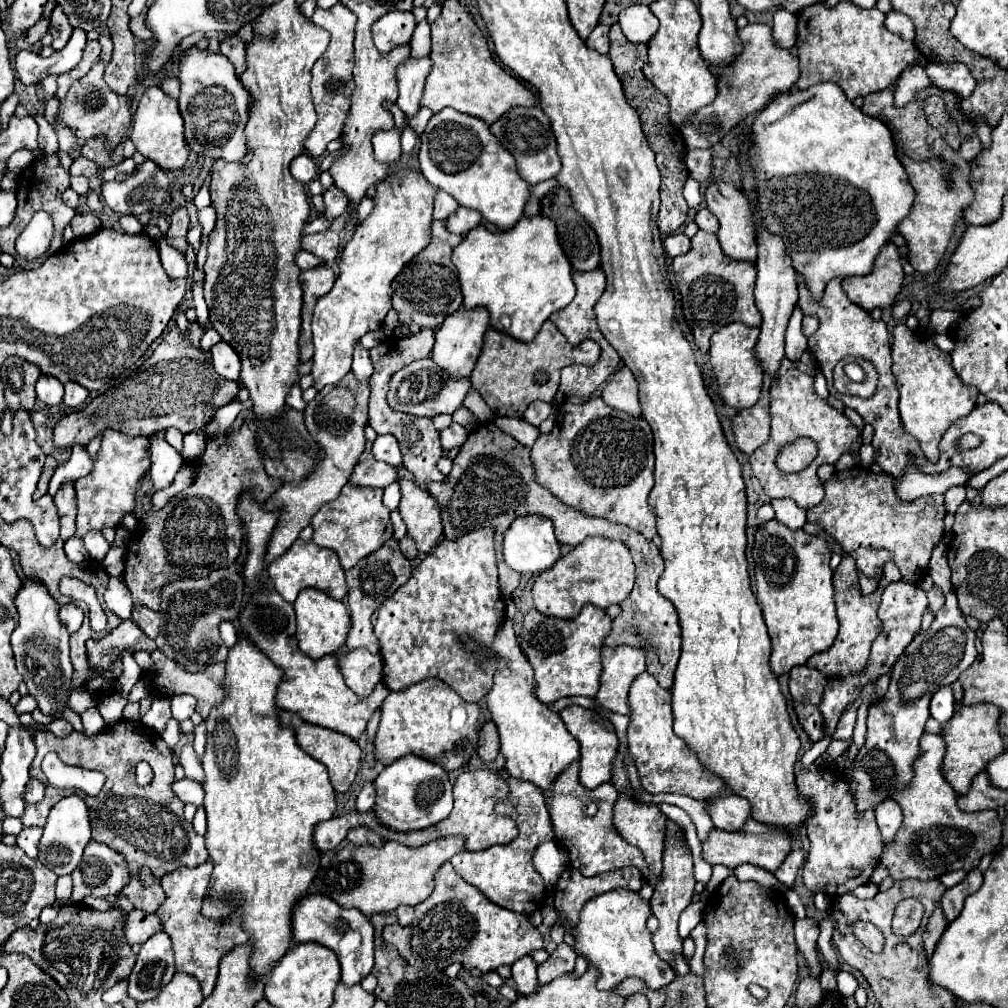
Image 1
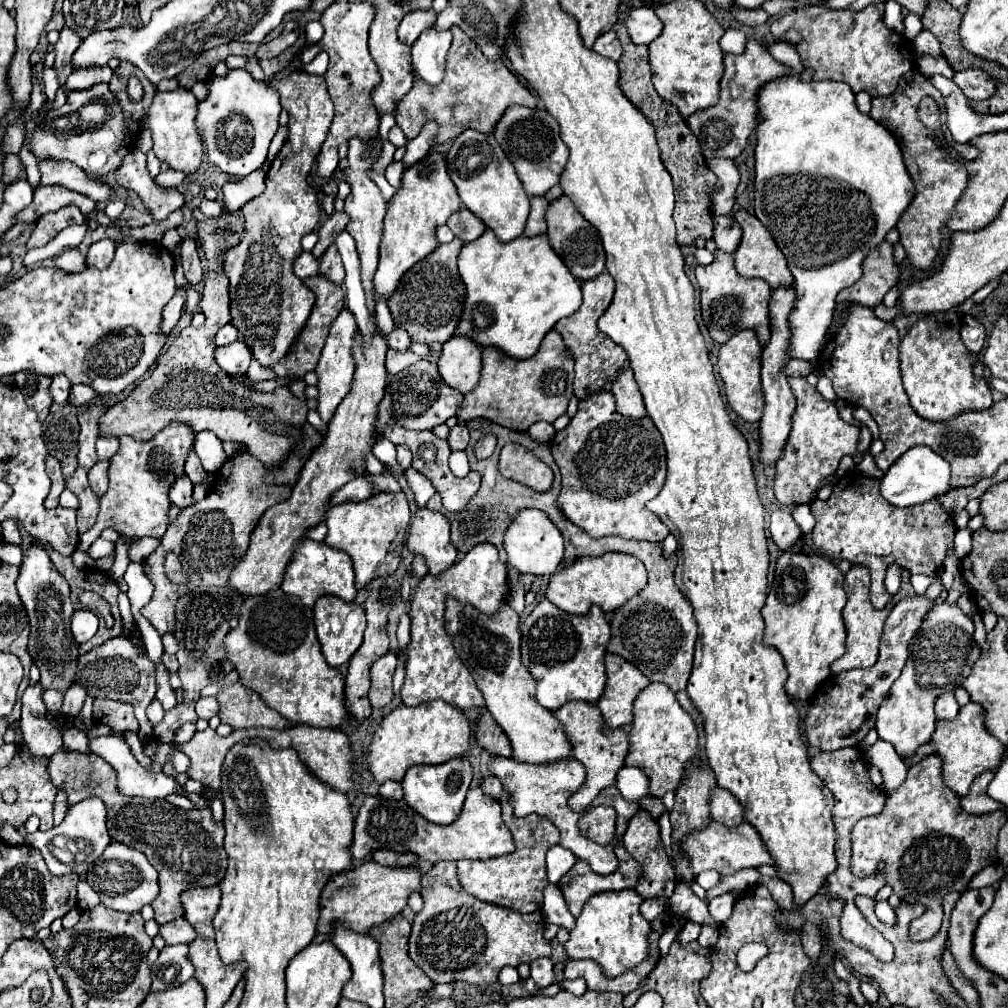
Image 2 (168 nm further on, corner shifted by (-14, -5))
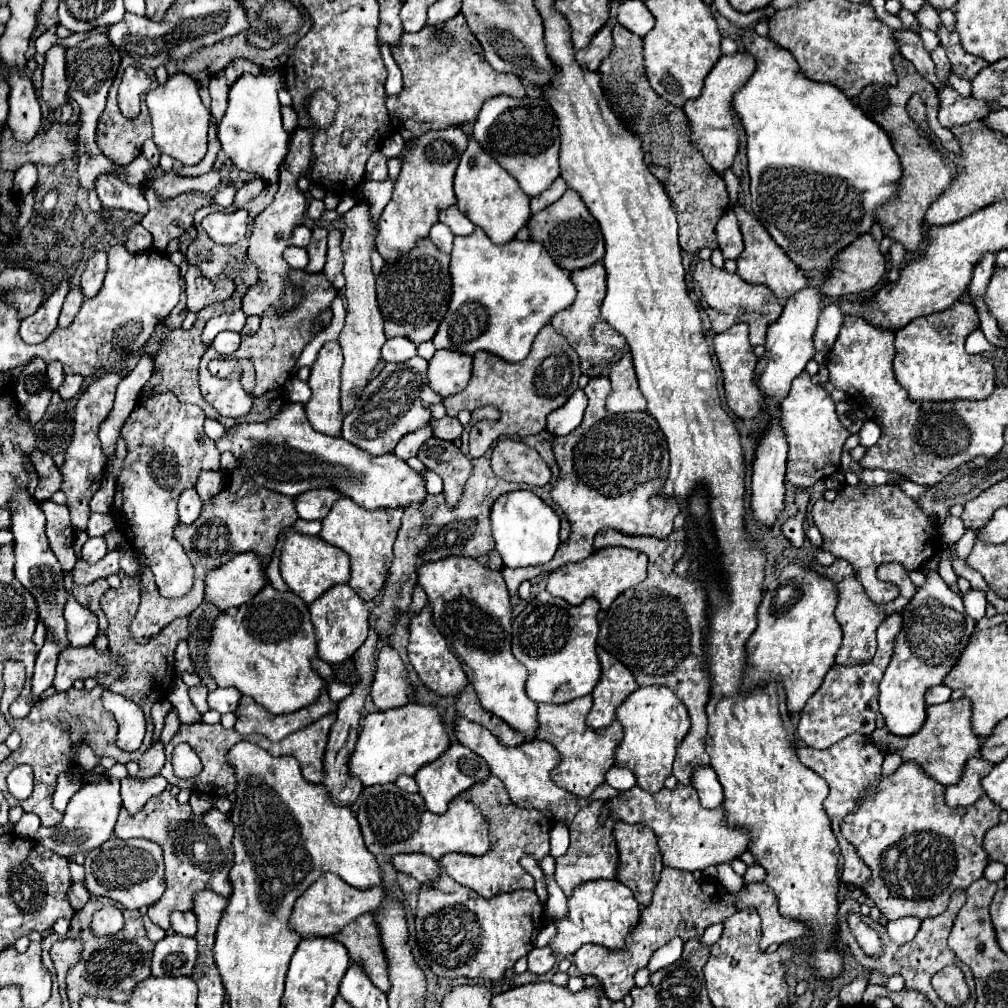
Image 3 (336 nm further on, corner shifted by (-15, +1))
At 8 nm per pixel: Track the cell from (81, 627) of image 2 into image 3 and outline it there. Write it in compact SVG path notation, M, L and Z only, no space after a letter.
M72 596L68 598L64 608L64 620L68 644L74 648L90 646L98 636L98 618L88 608L80 606Z

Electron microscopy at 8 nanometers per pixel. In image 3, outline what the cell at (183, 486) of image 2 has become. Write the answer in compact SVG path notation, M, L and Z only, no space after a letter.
M190 488L190 490L184 490L180 494L180 500L178 500L178 514L180 514L180 522L182 524L192 524L202 512L202 500L198 498L196 490Z

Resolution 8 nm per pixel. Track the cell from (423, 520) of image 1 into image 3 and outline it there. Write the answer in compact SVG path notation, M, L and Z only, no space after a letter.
M448 558L432 564L424 564L420 568L418 584L424 588L428 596L428 604L432 608L434 626L448 640L450 648L462 662L462 670L468 676L468 682L474 686L474 692L480 698L484 710L500 716L518 732L524 732L526 738L536 734L536 702L528 700L524 692L524 676L528 676L526 668L512 656L510 640L512 640L512 604L506 590L506 582L500 572L490 570L474 558Z

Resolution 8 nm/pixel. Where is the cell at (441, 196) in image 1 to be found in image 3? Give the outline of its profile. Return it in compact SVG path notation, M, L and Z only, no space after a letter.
M434 224L432 226L432 230L430 230L430 236L428 236L434 244L436 244L436 248L438 250L442 250L442 252L446 252L446 254L450 254L450 250L452 250L452 240L454 240L454 236L452 236L452 232L444 226L444 224Z

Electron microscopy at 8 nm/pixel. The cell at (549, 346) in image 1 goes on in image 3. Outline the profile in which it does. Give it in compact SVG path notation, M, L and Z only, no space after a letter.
M546 324L532 342L530 354L516 364L508 364L490 352L476 352L472 356L472 378L468 386L448 400L444 400L446 416L456 416L460 410L476 410L480 406L494 406L502 418L496 422L478 422L470 430L470 456L480 458L490 444L502 436L530 436L546 428L546 416L564 406L570 394L578 388L580 362L576 350L568 340Z

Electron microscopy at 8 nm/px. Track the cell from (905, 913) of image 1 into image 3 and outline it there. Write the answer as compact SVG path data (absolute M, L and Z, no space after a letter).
M904 762L894 774L882 776L874 786L866 788L864 798L842 820L840 828L842 836L856 846L860 858L872 872L868 884L864 884L862 888L862 894L880 908L886 920L898 920L906 916L924 920L942 914L948 906L950 894L956 888L966 890L972 882L982 878L982 872L988 866L988 856L982 848L982 840L986 830L1000 822L998 816L1000 808L996 808L996 804L992 804L988 796L982 796L968 808L948 808L944 804L944 786L926 776L918 764Z

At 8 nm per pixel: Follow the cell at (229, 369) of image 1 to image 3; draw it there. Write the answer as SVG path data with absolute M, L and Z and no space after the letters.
M220 332L212 344L222 356L228 356L232 354L238 346L240 346L240 334L238 332Z

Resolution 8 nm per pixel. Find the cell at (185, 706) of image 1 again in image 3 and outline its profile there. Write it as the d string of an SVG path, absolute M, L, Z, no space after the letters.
M216 688L214 692L208 694L208 704L212 710L226 714L226 712L236 712L240 704L240 692L236 688Z

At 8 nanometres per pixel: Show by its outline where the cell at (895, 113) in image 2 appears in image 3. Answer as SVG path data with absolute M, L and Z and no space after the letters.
M900 54L892 56L894 70L898 74L898 84L892 86L866 86L860 92L860 108L862 112L872 118L884 132L890 136L892 146L900 158L902 164L902 178L898 186L898 196L876 208L876 222L880 224L884 236L900 242L908 252L918 250L922 242L922 224L924 224L924 214L930 208L930 204L950 186L952 182L952 172L948 164L944 162L942 154L930 146L928 138L920 136L918 126L912 122L912 118L906 112L906 102L910 100L912 94L922 92L922 88L934 88L924 76L920 76L914 68L914 64L908 64Z

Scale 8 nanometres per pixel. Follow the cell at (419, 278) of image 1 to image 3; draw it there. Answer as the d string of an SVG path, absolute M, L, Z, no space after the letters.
M428 238L418 240L416 246L398 260L386 260L382 272L376 276L376 294L380 312L384 316L386 338L404 336L414 344L420 344L436 334L450 300L448 262L450 256L442 254Z

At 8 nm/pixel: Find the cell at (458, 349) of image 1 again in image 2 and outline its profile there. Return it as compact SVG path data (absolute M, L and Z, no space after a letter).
M453 336L443 344L443 352L437 362L439 374L451 388L467 394L479 384L483 368L481 354L483 348L475 340Z

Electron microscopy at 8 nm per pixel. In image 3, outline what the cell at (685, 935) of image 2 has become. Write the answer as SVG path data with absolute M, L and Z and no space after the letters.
M670 940L666 946L658 948L658 950L652 954L652 958L650 958L650 962L648 962L646 968L648 968L650 972L656 972L656 970L660 970L660 968L664 968L664 966L676 962L676 960L680 958L680 954L682 954L682 946L684 946L682 940Z

